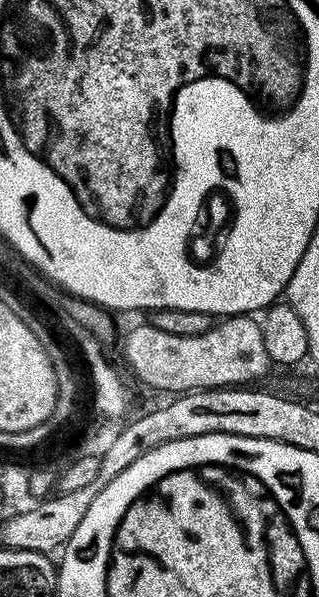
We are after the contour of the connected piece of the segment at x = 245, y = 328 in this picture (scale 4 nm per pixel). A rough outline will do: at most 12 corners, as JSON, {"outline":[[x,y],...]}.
{"outline":[[143,322],[123,360],[167,394],[243,386],[273,368],[261,322],[205,334]]}

